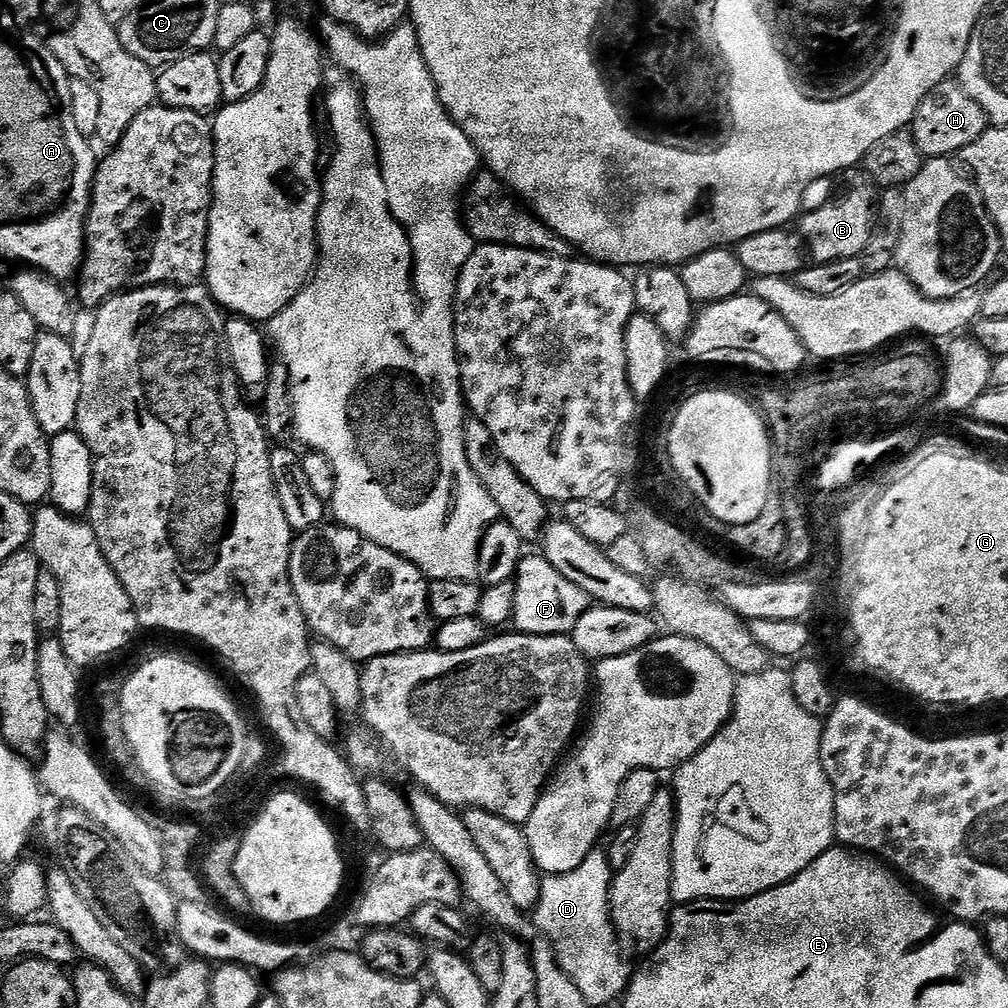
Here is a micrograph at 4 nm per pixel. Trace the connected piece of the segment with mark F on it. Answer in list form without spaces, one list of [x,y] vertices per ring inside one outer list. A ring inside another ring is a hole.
[[[542,554],[525,555],[517,567],[514,577],[516,594],[514,596],[514,614],[511,623],[517,633],[526,636],[563,636],[571,633],[572,627],[586,614],[590,607],[590,597],[586,590],[574,586],[570,578],[562,578],[554,566]]]

